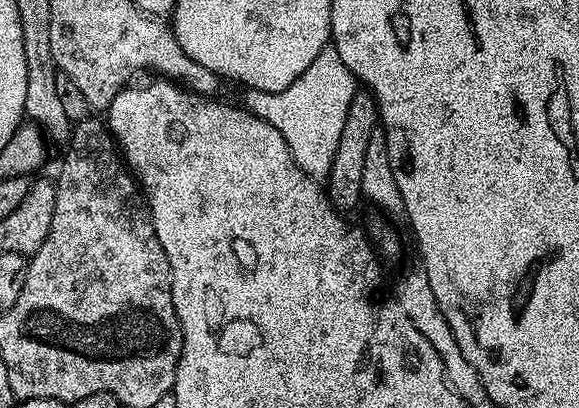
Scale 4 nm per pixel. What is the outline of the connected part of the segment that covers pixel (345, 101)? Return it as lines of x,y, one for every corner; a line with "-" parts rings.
327,44
323,47
323,51
319,51
319,55
315,55
315,63
311,63
311,67
307,67
307,71
303,71
303,75
299,75
299,79
295,79
295,83
291,83
291,87
278,93
245,89
243,105
246,110
256,113
264,121
271,123
271,127
275,127
275,131
279,131
283,135
293,156
293,161
304,173
308,173
310,177
320,178
322,175
328,174
331,143
336,143
339,135
343,135
343,123
347,123
347,107
351,107
351,99
358,92
358,78
349,70
347,63
343,63
343,59
339,59
339,51
333,48
332,44

